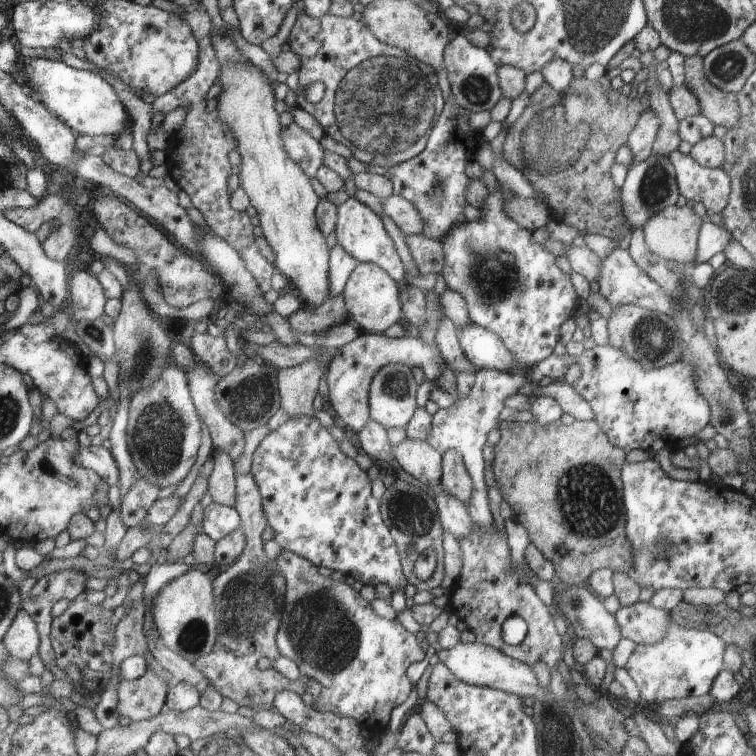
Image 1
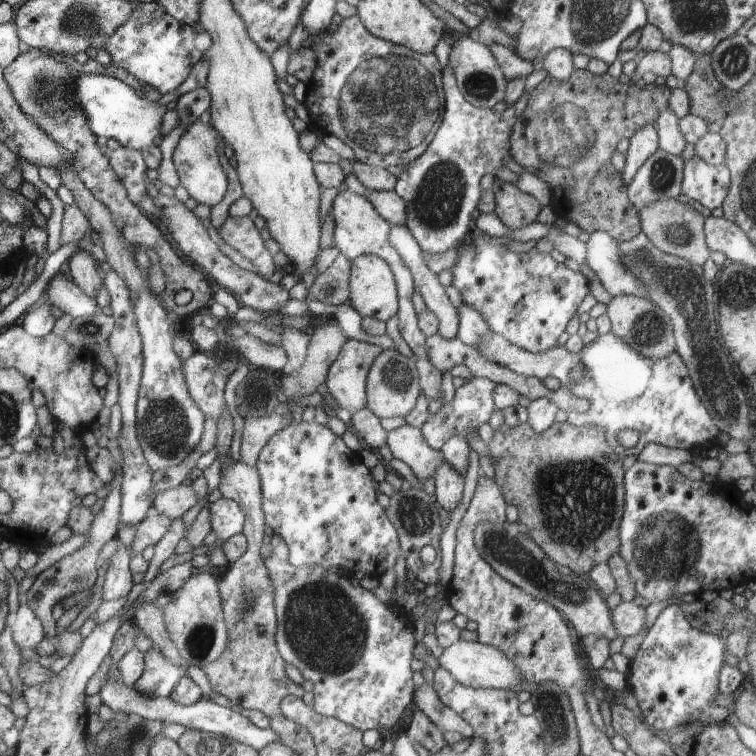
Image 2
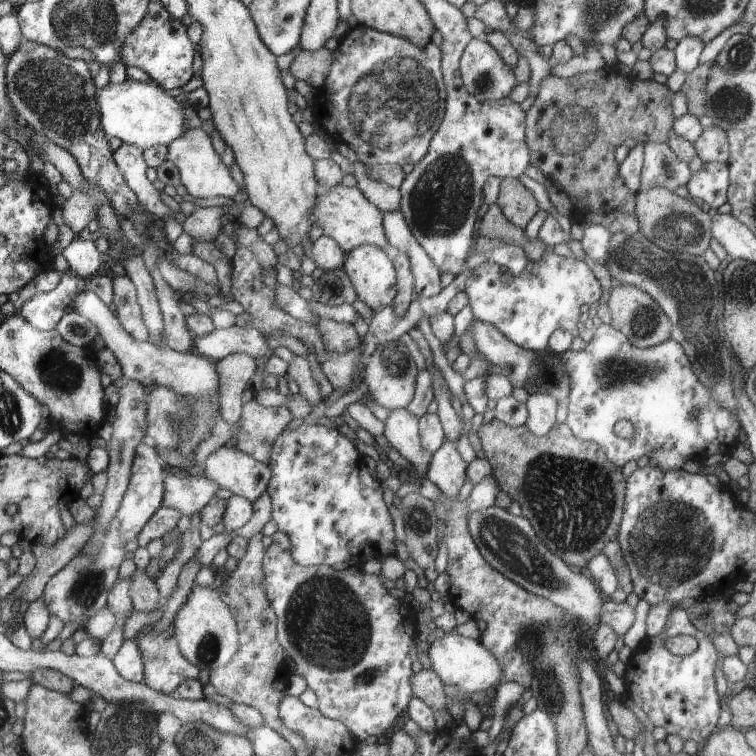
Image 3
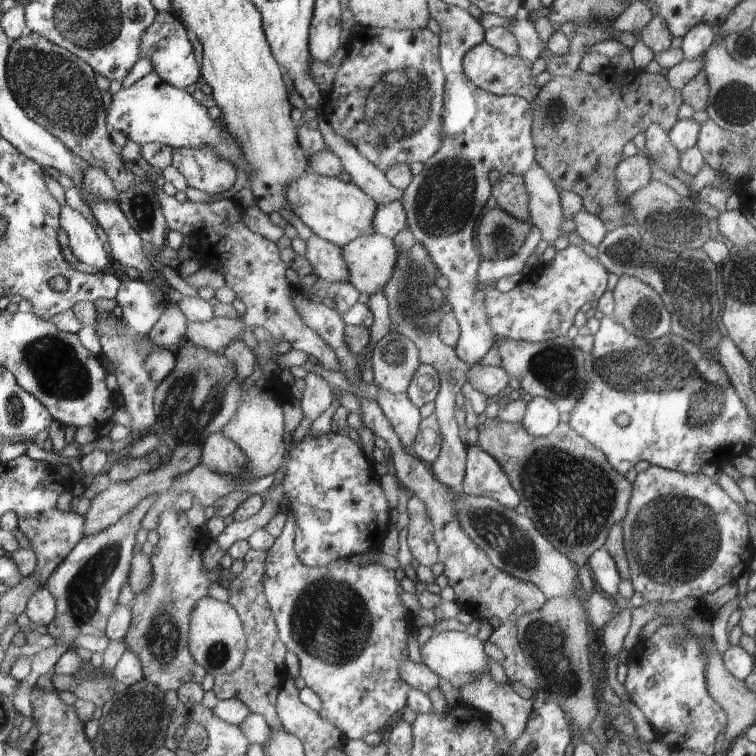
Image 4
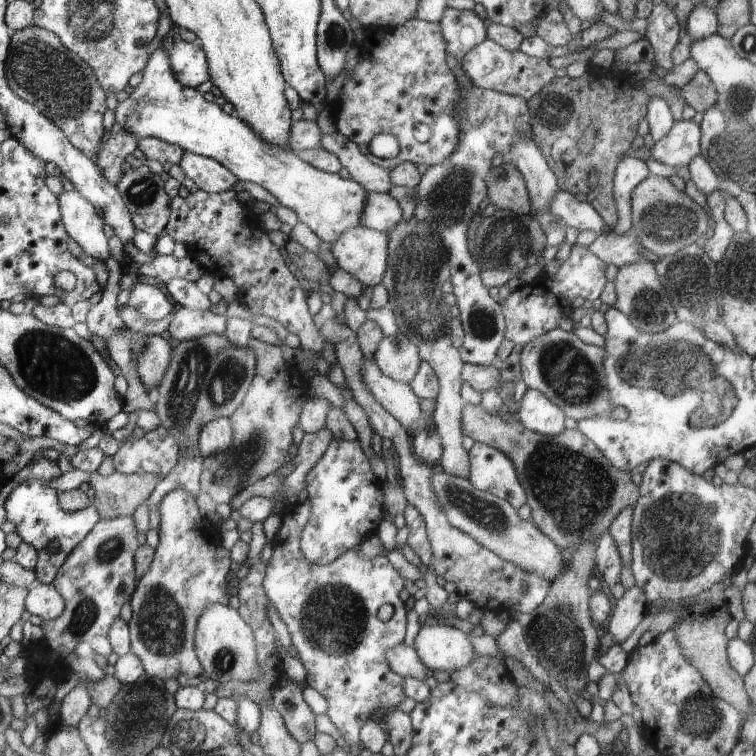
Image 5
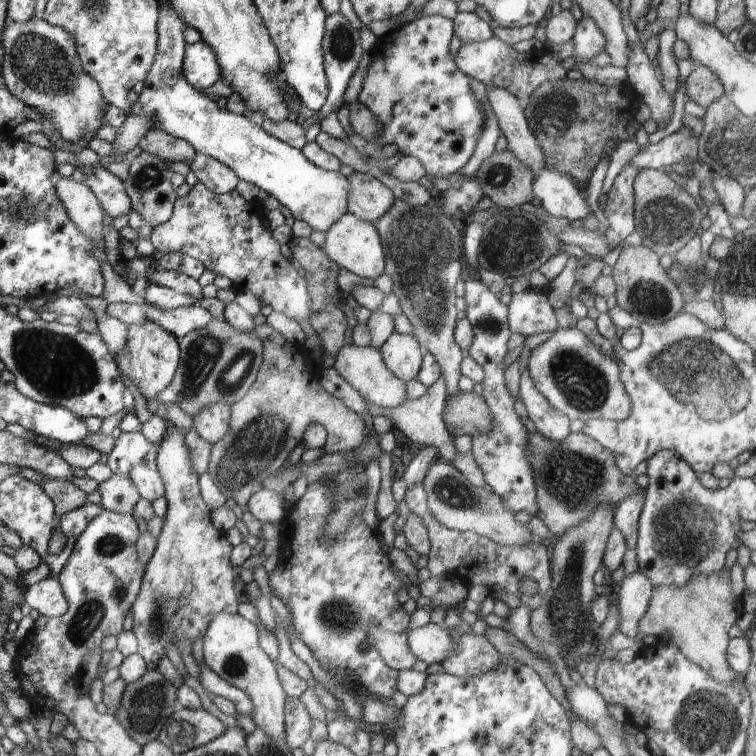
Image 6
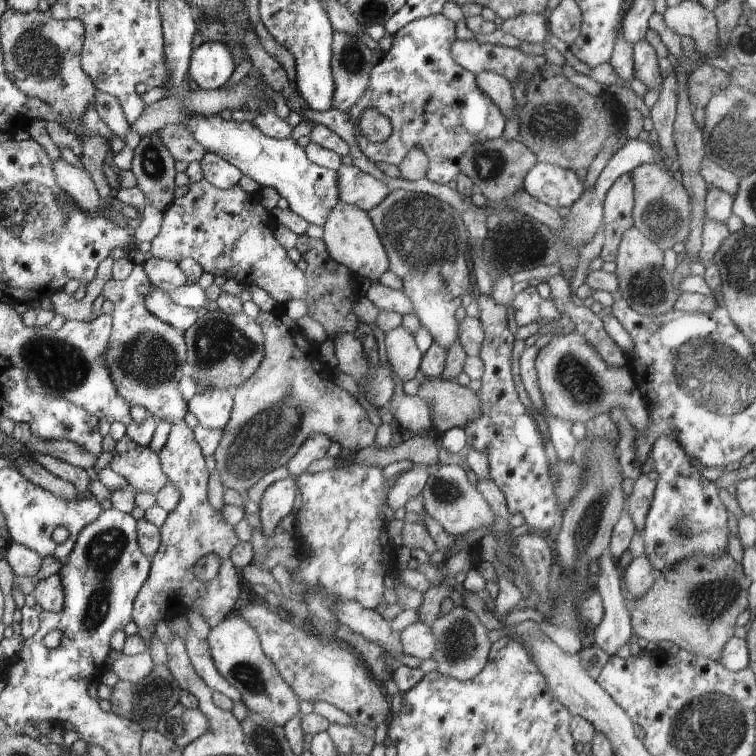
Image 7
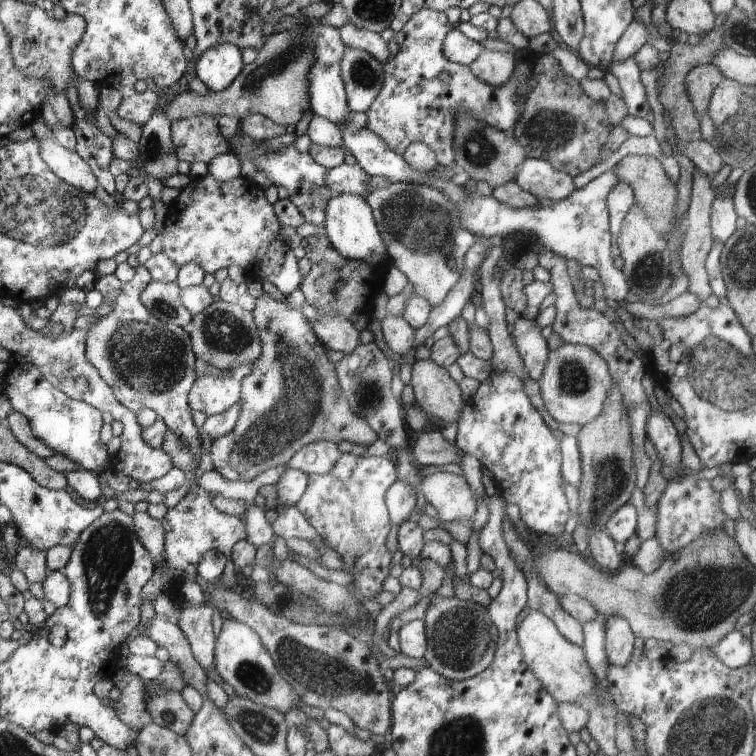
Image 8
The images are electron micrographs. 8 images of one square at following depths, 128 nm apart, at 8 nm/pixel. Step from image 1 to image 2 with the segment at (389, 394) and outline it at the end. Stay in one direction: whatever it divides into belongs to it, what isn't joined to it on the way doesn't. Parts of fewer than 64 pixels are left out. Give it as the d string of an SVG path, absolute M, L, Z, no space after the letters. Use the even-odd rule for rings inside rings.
M396 348L382 350L369 369L367 380L368 408L381 418L406 417L416 407L421 396L420 378L414 360L406 358Z

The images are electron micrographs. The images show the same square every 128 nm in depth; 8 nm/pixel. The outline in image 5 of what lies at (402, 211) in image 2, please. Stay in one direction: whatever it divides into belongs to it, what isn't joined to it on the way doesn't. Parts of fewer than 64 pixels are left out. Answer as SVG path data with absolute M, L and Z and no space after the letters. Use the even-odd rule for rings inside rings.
M338 132L321 136L321 148L334 154L346 168L352 180L366 191L388 193L392 187L389 171L369 162L355 143Z

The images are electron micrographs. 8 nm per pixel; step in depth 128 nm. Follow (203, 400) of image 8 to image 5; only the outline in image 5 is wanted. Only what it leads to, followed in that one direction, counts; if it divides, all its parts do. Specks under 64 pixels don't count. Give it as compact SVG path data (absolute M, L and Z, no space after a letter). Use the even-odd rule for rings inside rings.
M228 417L215 419L204 426L197 443L202 457L225 452L233 442L232 434L231 421Z

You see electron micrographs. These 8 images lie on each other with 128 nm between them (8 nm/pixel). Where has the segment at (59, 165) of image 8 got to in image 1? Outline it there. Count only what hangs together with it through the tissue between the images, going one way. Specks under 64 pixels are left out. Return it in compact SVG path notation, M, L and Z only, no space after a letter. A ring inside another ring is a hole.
M89 269L73 272L71 275L71 300L75 309L71 318L76 321L101 318L108 299L97 276Z

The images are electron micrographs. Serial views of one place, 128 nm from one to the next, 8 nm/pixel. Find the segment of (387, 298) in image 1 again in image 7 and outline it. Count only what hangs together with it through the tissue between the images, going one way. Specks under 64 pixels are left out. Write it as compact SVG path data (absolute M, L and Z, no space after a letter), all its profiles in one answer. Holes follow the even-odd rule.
M339 202L324 223L323 231L321 239L334 262L346 266L354 274L370 278L372 282L376 282L382 275L389 272L389 255L385 245L382 244L380 233L376 229L373 219L365 209Z

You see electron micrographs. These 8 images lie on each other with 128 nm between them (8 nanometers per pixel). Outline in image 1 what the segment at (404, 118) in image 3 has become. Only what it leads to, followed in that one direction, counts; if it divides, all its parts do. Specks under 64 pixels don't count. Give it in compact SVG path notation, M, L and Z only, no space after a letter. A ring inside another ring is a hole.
M303 13L296 20L287 43L291 51L301 57L299 88L296 91L298 108L310 113L320 123L324 134L348 148L356 160L390 169L425 151L432 128L446 106L446 92L442 92L442 76L438 76L438 69L409 56L404 50L377 40L364 22L353 17L326 14L318 19ZM313 82L321 82L326 87L324 98L317 104L310 104L305 96L306 89Z

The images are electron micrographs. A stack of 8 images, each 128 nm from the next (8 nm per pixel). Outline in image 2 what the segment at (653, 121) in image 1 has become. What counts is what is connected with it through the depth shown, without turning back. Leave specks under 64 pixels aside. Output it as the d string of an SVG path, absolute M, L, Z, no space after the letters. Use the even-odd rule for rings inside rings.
M649 125L629 139L629 148L625 153L626 167L622 172L626 184L633 182L636 172L646 163L654 152L659 150L659 137L655 125Z

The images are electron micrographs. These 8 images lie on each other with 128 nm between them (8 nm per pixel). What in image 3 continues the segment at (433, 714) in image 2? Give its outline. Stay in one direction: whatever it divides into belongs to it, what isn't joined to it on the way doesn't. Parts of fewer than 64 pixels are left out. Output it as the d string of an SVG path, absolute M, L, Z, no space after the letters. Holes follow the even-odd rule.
M423 669L418 674L412 674L409 686L414 690L414 697L422 700L433 711L447 709L445 684L435 671Z

